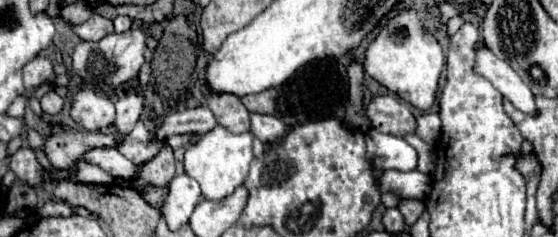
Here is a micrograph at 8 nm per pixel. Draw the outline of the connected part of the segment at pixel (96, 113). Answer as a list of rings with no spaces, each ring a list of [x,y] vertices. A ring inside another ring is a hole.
[[[78,90],[70,100],[70,118],[88,132],[114,124],[114,102],[94,90]]]

